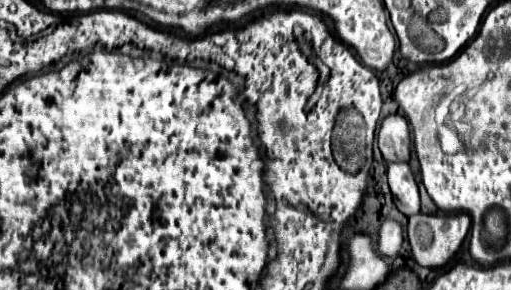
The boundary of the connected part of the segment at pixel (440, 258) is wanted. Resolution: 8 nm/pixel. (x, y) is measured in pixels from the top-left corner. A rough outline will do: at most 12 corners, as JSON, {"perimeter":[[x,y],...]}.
{"perimeter":[[409,217],[417,265],[437,269],[461,247],[469,217]]}

